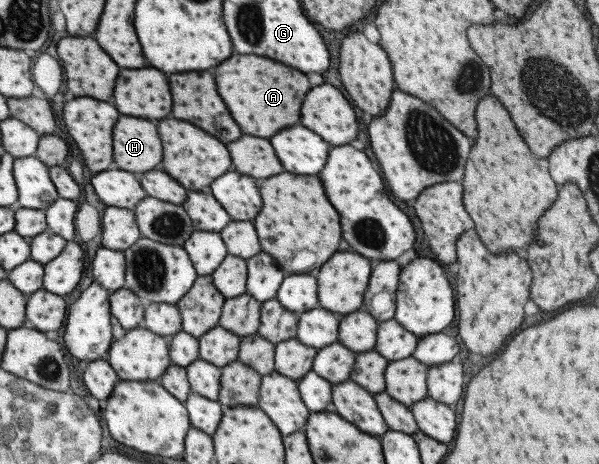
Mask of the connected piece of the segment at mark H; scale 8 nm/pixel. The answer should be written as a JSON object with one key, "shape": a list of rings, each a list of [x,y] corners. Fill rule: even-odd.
{"shape":[[[120,116],[112,128],[114,162],[126,172],[146,172],[162,158],[156,126],[142,118]]]}

